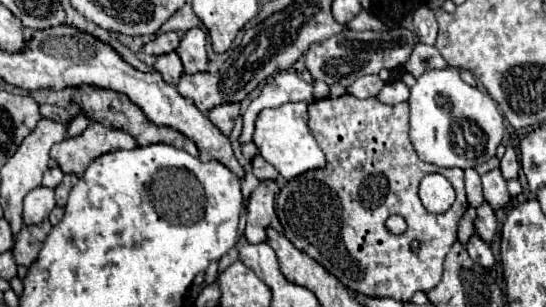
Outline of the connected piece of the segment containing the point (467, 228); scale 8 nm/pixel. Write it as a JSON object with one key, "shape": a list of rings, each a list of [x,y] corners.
{"shape":[[[469,206],[467,212],[463,214],[463,218],[459,220],[459,240],[461,240],[461,244],[465,244],[465,240],[469,240],[469,236],[475,232],[473,220],[475,220],[475,208]]]}

